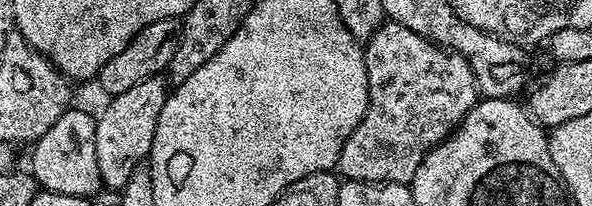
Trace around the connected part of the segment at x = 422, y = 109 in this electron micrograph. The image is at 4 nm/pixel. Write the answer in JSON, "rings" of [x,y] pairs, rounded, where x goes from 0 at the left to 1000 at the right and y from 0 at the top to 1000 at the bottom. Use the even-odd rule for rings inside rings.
{"rings":[[[659,102],[649,107],[618,194],[613,291],[620,340],[623,490],[617,568],[610,568],[603,626],[596,626],[576,723],[569,796],[571,845],[581,874],[693,893],[711,782],[775,612],[792,529],[802,515],[806,427],[799,345],[792,335],[785,277],[757,233],[740,228],[736,209],[698,160],[698,141],[684,141],[684,121]]]}

